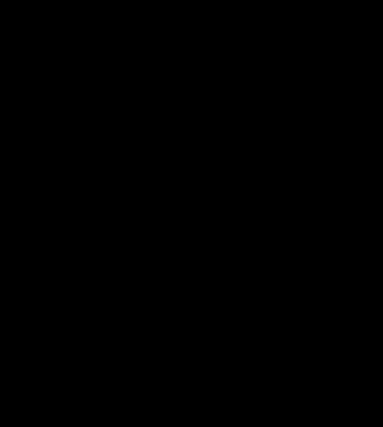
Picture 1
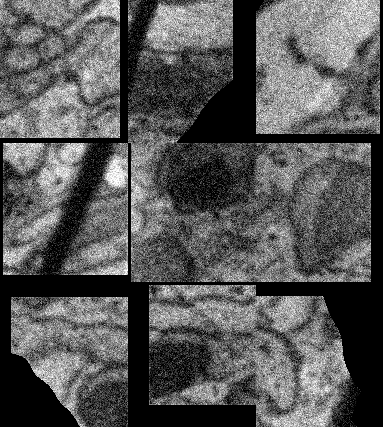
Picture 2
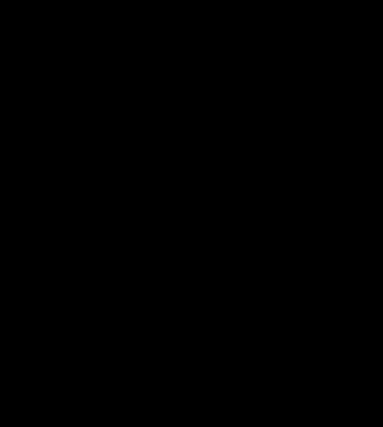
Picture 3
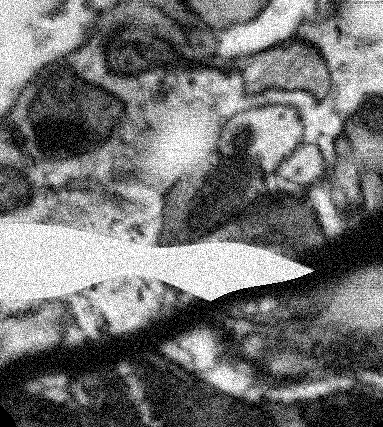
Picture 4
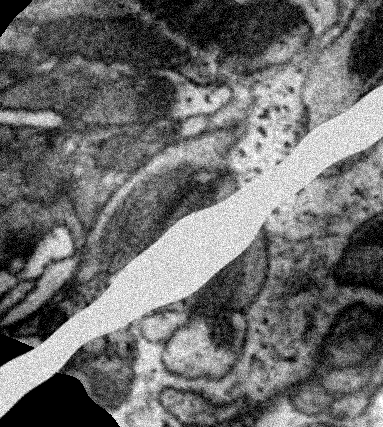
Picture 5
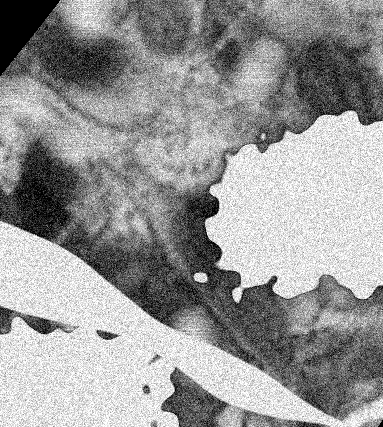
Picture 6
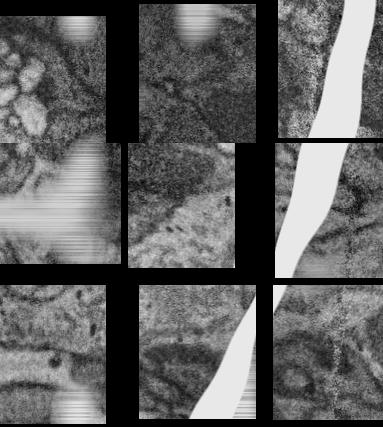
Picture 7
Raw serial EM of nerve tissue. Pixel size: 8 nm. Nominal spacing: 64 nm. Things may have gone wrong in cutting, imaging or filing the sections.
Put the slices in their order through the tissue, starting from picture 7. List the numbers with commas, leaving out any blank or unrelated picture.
7, 6, 5, 4, 2

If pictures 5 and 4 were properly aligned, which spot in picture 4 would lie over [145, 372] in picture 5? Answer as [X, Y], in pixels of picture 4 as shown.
[330, 107]

